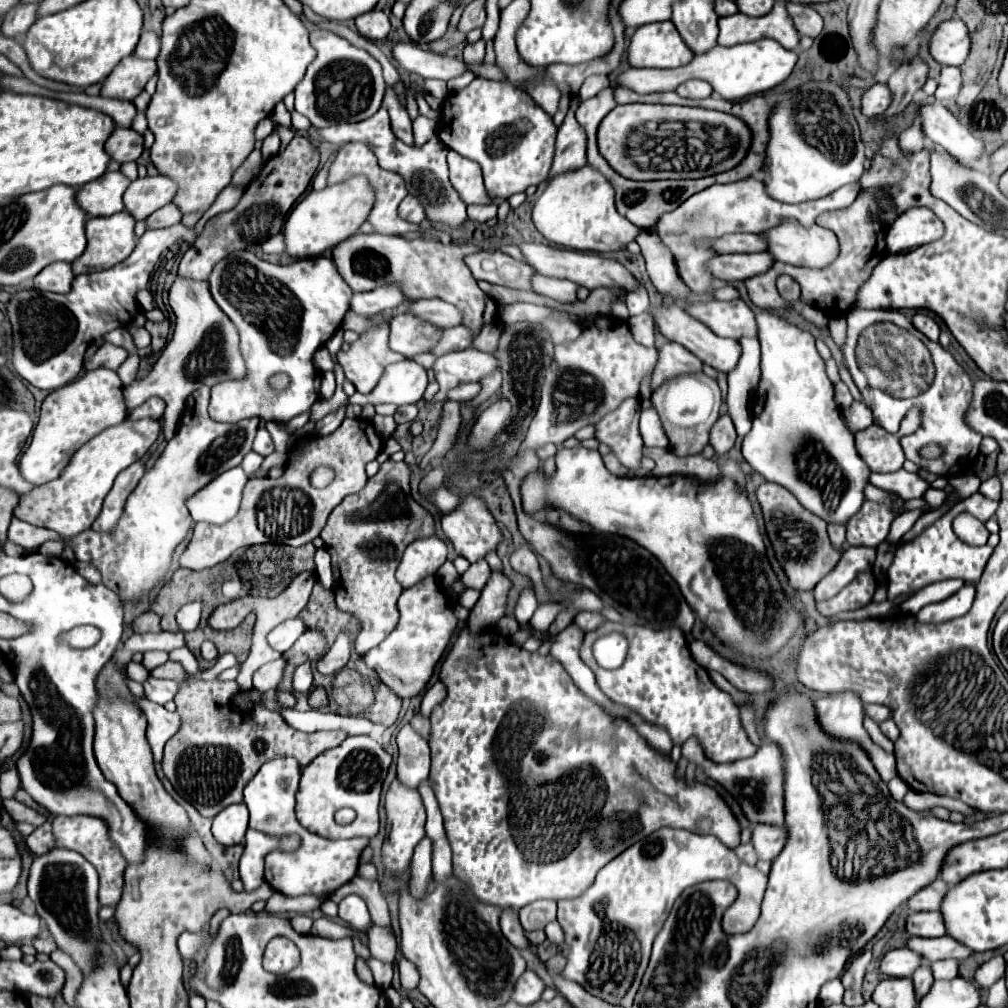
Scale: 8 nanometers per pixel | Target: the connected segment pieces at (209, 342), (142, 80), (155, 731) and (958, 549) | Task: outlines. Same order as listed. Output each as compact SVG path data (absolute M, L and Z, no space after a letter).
M177 276L169 290L169 306L177 316L173 340L165 346L149 376L143 380L135 380L131 386L125 386L123 394L129 410L141 406L151 396L163 398L166 404L163 432L169 433L169 437L172 438L183 416L187 396L203 384L215 386L223 380L245 378L245 362L239 350L237 328L213 300L209 292L209 282Z
M127 56L105 78L101 86L101 96L117 100L133 100L143 92L147 80L155 72L157 72L155 60L141 60L137 56Z
M137 700L137 708L145 714L147 718L147 740L153 750L155 762L161 762L163 758L163 746L165 742L177 734L181 720L177 712L165 710L161 704L149 702L149 700Z
M975 492L969 498L951 506L935 524L931 524L927 530L923 530L923 534L919 538L915 538L911 544L899 546L897 552L895 552L893 564L889 568L891 600L895 600L901 594L915 592L917 586L927 586L927 584L933 584L933 582L939 582L939 580L949 580L949 578L961 578L969 584L975 584L981 578L981 574L985 570L985 562L989 560L993 548L989 548L989 546L969 546L969 544L961 542L955 536L955 532L951 528L951 522L961 512L971 512L981 522L987 522L995 514L997 506L999 506L997 500L991 500L991 498L983 496L981 492Z

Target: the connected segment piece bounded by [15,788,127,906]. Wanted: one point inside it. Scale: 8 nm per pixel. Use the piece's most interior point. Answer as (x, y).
(88, 835)

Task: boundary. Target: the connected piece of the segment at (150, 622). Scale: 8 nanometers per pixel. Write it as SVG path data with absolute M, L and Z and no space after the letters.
M145 612L145 614L141 614L141 616L137 616L135 620L133 620L133 630L143 630L143 628L161 628L159 626L159 616L157 614L153 614L153 612Z

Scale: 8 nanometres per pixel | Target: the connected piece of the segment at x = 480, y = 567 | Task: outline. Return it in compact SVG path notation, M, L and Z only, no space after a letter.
M481 560L481 562L471 564L469 570L461 574L461 582L463 582L467 588L473 588L473 590L479 590L479 592L481 592L483 586L487 584L489 576L491 576L491 568L489 568L489 564L487 564L485 560Z

